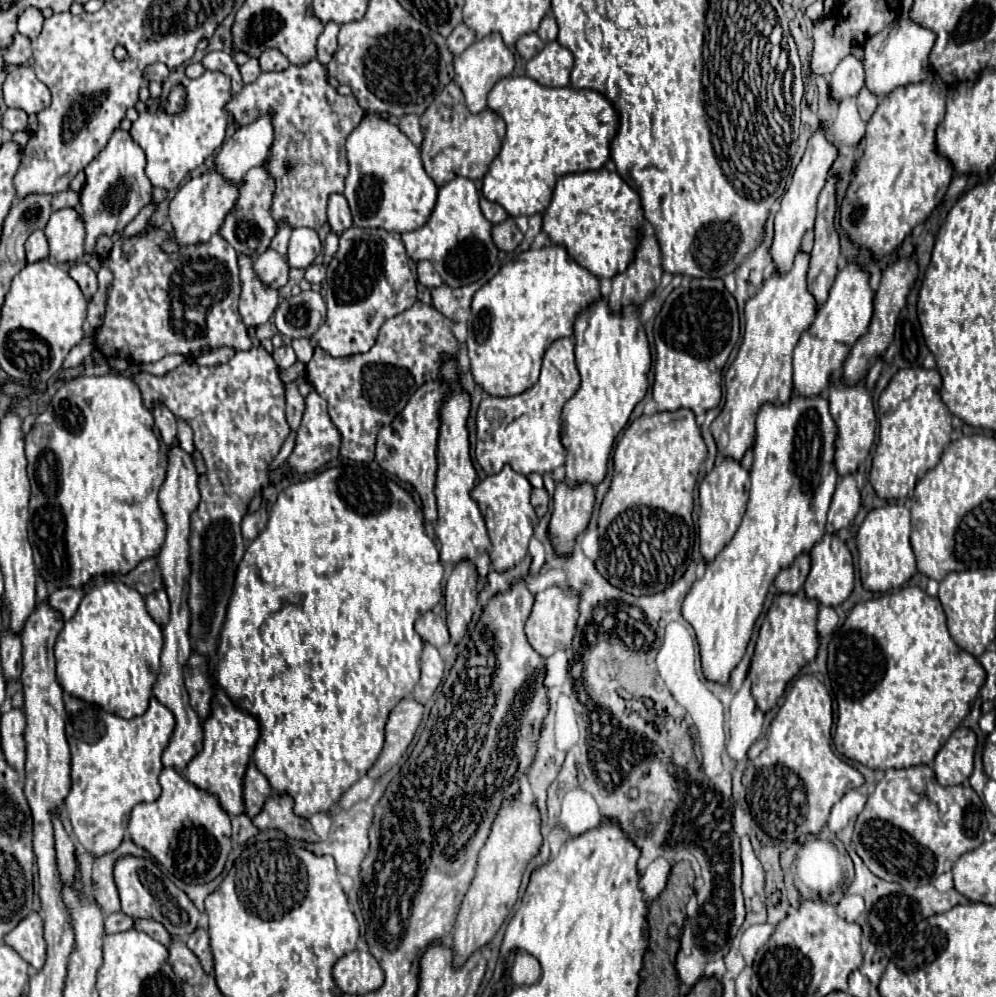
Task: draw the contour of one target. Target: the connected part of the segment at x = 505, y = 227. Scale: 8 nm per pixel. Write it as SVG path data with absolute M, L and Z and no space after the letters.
M507 218L503 224L493 226L493 242L499 250L513 252L521 244L521 240L523 240L523 234L515 228L513 218Z

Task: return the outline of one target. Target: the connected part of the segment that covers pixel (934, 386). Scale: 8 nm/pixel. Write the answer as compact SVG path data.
M899 370L879 398L879 442L869 474L875 494L883 500L905 498L917 480L931 470L951 440L951 412L939 396L941 376L937 370Z

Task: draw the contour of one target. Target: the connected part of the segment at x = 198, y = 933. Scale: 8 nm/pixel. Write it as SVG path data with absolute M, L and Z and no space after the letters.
M197 928L197 930L187 938L187 946L189 946L191 952L199 958L205 974L213 974L213 954L211 954L211 948L209 948L207 930Z

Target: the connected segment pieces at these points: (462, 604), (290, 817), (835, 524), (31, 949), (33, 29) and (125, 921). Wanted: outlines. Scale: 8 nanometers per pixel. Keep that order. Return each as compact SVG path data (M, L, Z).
M461 560L453 566L453 572L445 586L445 608L451 644L457 644L471 620L473 608L477 606L477 568L471 560Z
M273 794L267 804L263 806L261 814L253 818L253 824L257 830L267 832L269 828L281 830L289 838L305 840L305 842L317 842L317 834L313 832L309 820L293 814L293 800L289 796L277 796Z
M845 474L839 478L835 494L831 498L829 514L827 514L827 532L839 532L847 528L855 514L861 508L861 492L853 474Z
M31 912L21 920L7 936L5 944L11 946L23 960L27 960L35 970L45 964L45 938L43 937L43 920L37 912Z
M27 8L19 16L19 34L27 36L29 40L35 40L43 28L43 16L37 8Z
M115 912L115 914L105 916L105 934L115 934L115 932L131 930L131 928L133 928L133 918L129 918L123 912Z

